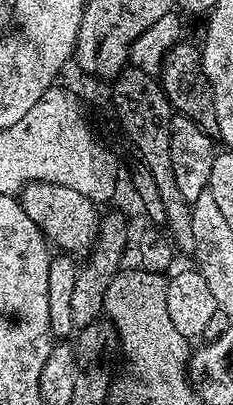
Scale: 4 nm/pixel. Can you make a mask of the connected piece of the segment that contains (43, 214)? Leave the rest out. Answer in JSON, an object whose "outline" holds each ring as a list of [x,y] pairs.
{"outline":[[[29,182],[18,194],[17,200],[23,204],[20,205],[21,212],[37,223],[39,230],[56,250],[67,255],[90,253],[95,245],[95,237],[99,234],[101,213],[97,205],[85,195],[58,183]]]}

